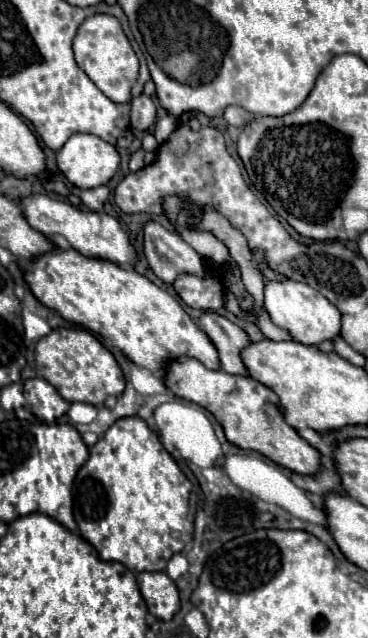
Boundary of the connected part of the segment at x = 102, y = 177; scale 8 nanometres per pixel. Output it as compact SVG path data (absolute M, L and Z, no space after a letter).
M76 133L56 155L58 169L64 177L82 189L106 185L120 163L116 147L96 135Z

